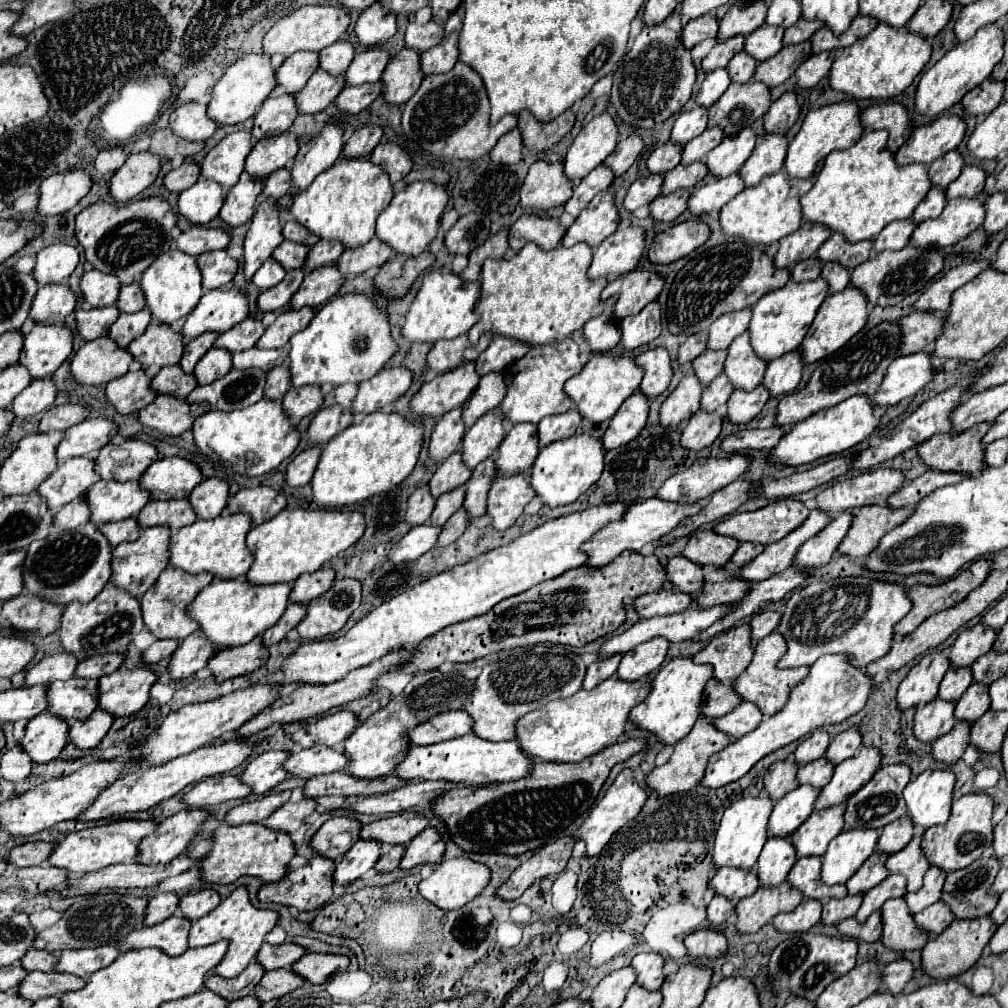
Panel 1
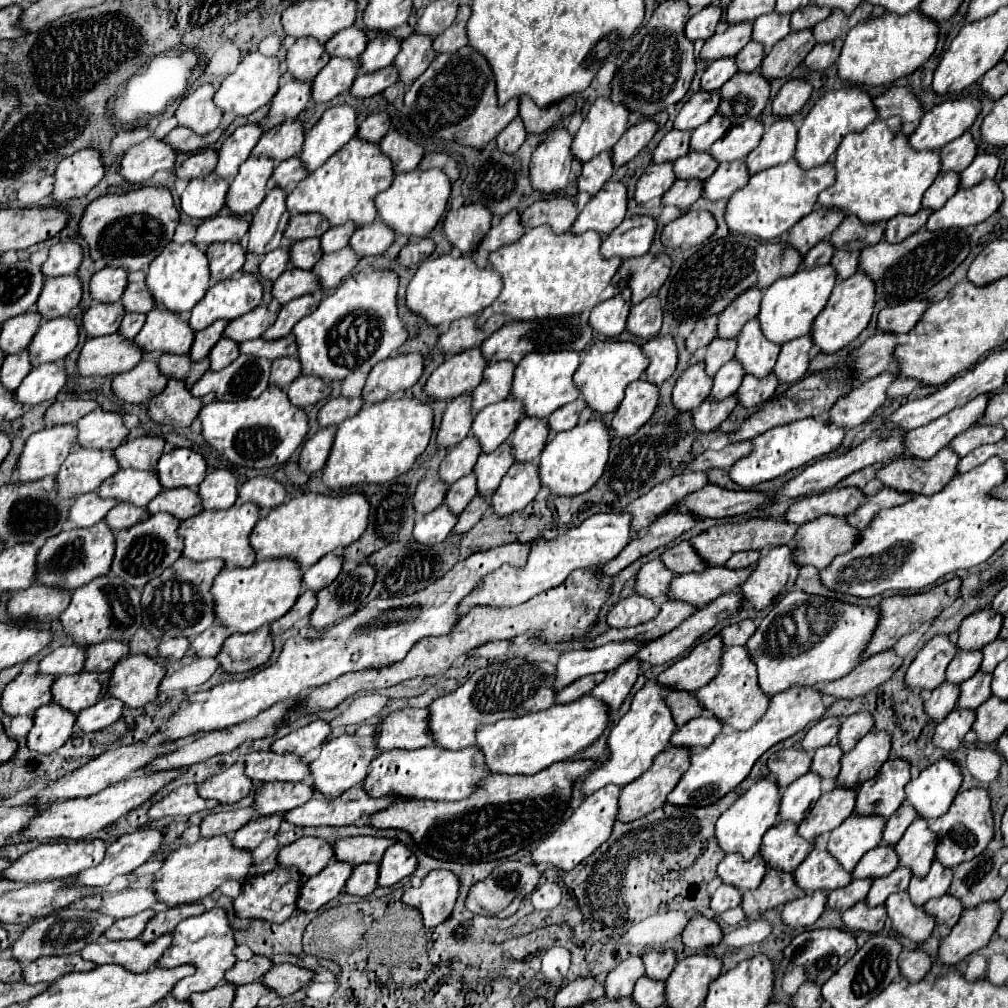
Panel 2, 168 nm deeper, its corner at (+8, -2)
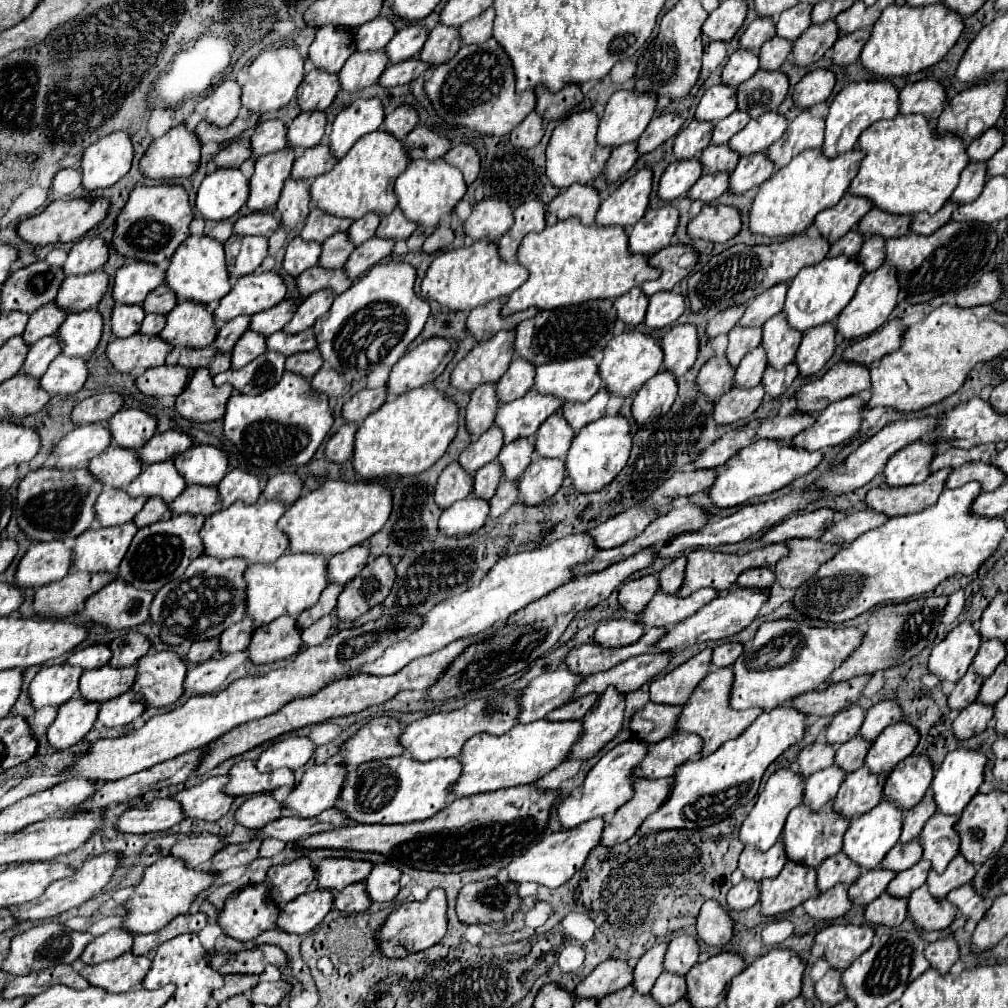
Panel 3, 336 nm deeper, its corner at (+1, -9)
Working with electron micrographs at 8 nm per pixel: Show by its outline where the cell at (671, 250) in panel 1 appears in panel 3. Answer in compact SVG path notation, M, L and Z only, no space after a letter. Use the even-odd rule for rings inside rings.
M705 204L691 220L689 236L709 242L727 242L741 230L741 212L733 206Z

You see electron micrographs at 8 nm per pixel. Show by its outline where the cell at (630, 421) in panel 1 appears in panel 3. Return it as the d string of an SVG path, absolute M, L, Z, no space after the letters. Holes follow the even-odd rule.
M661 370L647 380L633 400L633 418L639 426L665 416L677 398L677 378L673 372Z

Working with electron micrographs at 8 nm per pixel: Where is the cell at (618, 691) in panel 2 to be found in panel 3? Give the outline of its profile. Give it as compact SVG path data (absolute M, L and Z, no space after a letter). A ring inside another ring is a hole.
M605 692L603 696L599 696L591 710L583 716L581 738L575 742L575 748L571 750L571 756L567 756L567 760L585 762L593 758L623 728L623 718L625 696L615 696L615 692Z

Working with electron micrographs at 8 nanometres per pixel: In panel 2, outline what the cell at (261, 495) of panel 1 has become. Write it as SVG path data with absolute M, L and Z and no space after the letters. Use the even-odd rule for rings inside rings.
M254 477L238 489L238 503L250 501L264 511L278 507L284 501L284 497L286 497L286 489L280 483L272 481L270 477Z

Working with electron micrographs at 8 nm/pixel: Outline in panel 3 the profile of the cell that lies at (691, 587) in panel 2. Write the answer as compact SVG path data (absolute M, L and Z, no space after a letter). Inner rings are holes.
M701 588L699 592L693 592L687 598L657 592L645 606L645 610L637 614L637 622L647 628L671 628L671 624L677 624L679 620L693 616L703 604L711 602L713 598L715 590L711 588Z

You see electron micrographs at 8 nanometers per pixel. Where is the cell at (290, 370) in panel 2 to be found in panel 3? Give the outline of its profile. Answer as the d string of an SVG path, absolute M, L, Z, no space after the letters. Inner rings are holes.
M315 348L311 352L299 352L295 356L289 356L285 362L285 370L311 378L321 368L321 364L323 364L321 352Z

